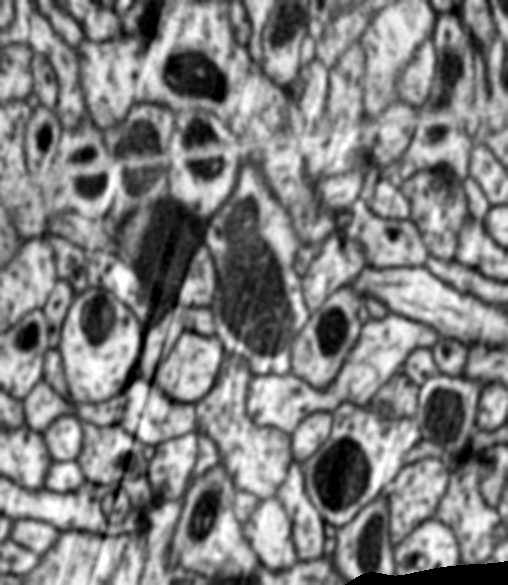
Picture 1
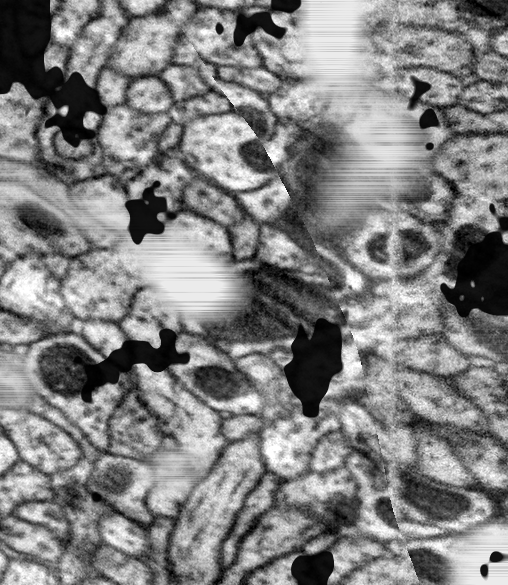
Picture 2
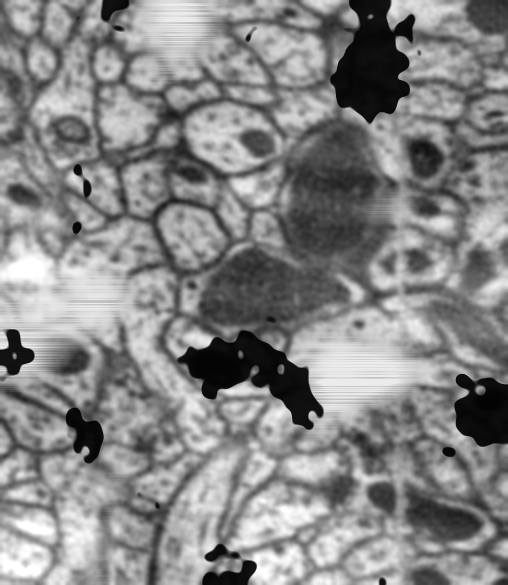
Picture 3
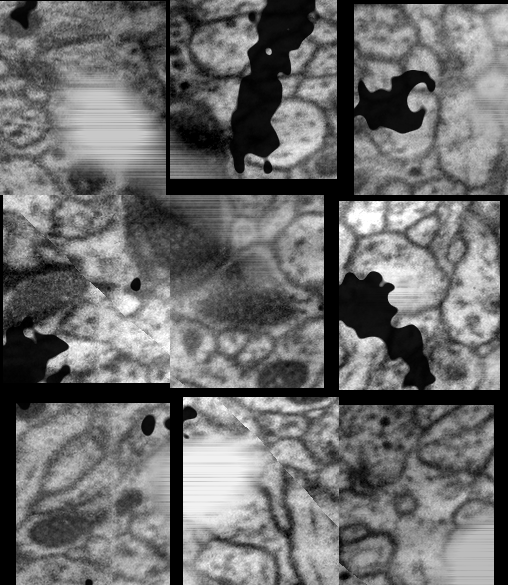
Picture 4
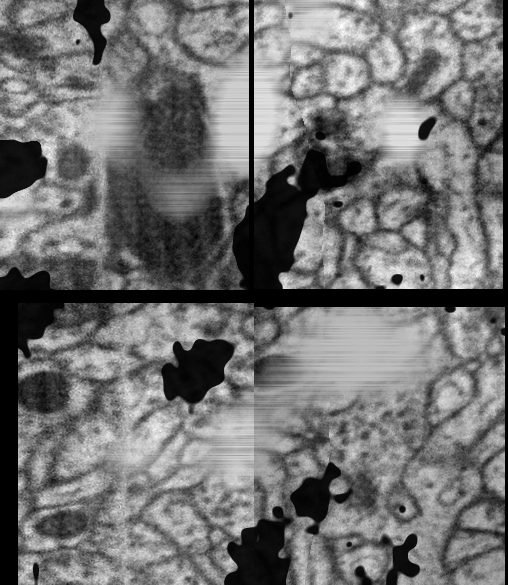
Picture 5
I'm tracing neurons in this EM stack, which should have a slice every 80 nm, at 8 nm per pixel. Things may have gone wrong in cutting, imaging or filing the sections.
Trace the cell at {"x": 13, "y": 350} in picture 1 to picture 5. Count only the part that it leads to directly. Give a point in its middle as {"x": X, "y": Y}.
{"x": 269, "y": 48}

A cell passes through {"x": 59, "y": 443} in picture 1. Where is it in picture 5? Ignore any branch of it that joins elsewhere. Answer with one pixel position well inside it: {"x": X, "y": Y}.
{"x": 344, "y": 74}

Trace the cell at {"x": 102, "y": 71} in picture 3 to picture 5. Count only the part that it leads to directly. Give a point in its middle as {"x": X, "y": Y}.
{"x": 384, "y": 58}

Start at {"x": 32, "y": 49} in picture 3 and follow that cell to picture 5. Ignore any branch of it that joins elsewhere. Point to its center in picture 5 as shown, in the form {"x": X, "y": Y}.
{"x": 457, "y": 101}

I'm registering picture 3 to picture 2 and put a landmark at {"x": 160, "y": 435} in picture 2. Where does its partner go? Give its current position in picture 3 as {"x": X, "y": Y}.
{"x": 153, "y": 418}

